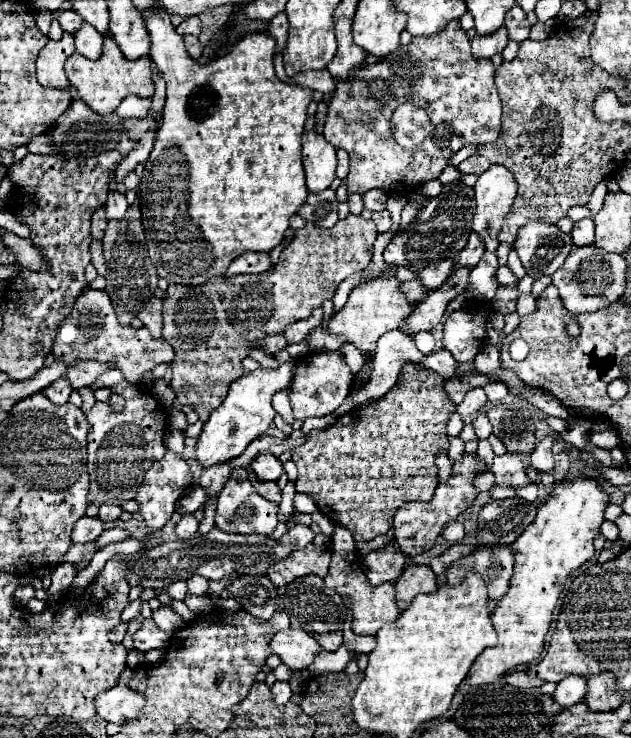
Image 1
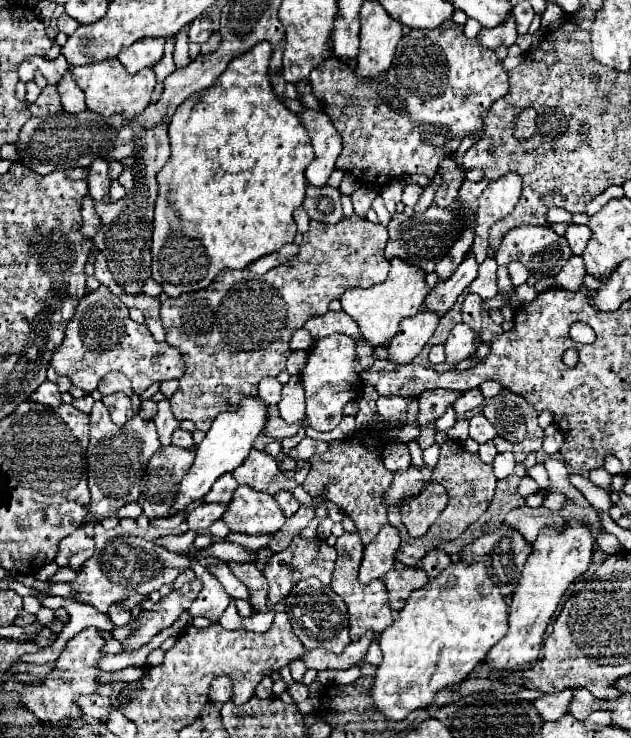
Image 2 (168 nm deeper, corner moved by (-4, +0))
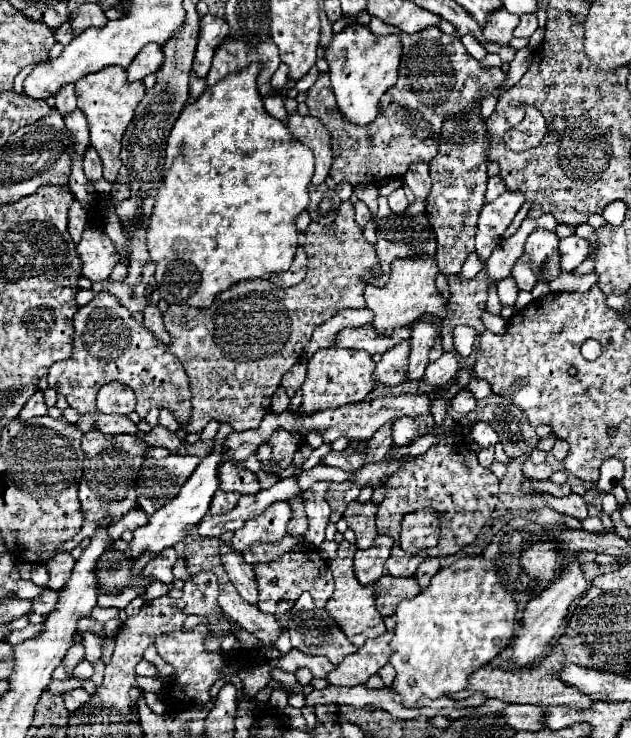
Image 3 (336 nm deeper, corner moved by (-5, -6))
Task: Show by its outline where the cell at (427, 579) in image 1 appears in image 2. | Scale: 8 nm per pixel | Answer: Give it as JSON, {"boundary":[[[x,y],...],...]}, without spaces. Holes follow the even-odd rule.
{"boundary":[[[400,568],[400,570],[390,570],[382,582],[388,590],[390,608],[402,610],[410,592],[422,588],[428,582],[428,576],[424,574],[422,568]]]}

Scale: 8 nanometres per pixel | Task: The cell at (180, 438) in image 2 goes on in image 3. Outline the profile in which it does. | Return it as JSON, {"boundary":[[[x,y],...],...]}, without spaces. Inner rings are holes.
{"boundary":[[[157,424],[157,426],[151,428],[151,431],[145,434],[145,440],[147,440],[149,446],[165,446],[171,452],[179,450],[179,446],[181,446],[181,440],[177,438],[177,434],[171,432],[171,430],[167,430],[161,424]]]}

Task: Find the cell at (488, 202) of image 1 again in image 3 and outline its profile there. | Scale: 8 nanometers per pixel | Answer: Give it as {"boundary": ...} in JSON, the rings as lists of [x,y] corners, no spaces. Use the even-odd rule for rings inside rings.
{"boundary":[[[517,190],[503,192],[497,200],[487,202],[479,214],[477,222],[477,238],[475,238],[475,252],[479,260],[485,264],[491,252],[499,246],[503,232],[511,224],[513,216],[523,206],[525,196]]]}

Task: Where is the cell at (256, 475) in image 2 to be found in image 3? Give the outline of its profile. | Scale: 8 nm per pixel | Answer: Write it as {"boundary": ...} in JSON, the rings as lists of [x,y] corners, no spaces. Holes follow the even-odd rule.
{"boundary":[[[225,460],[221,462],[221,490],[239,494],[257,494],[261,490],[261,484],[255,472],[231,460]]]}

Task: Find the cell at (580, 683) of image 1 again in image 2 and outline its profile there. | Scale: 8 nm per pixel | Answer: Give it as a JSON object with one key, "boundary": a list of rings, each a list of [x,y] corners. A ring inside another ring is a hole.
{"boundary":[[[562,690],[562,692],[556,692],[556,694],[544,694],[538,700],[534,700],[532,706],[536,706],[536,712],[544,720],[558,720],[562,714],[568,712],[572,694],[574,694],[572,690]]]}

